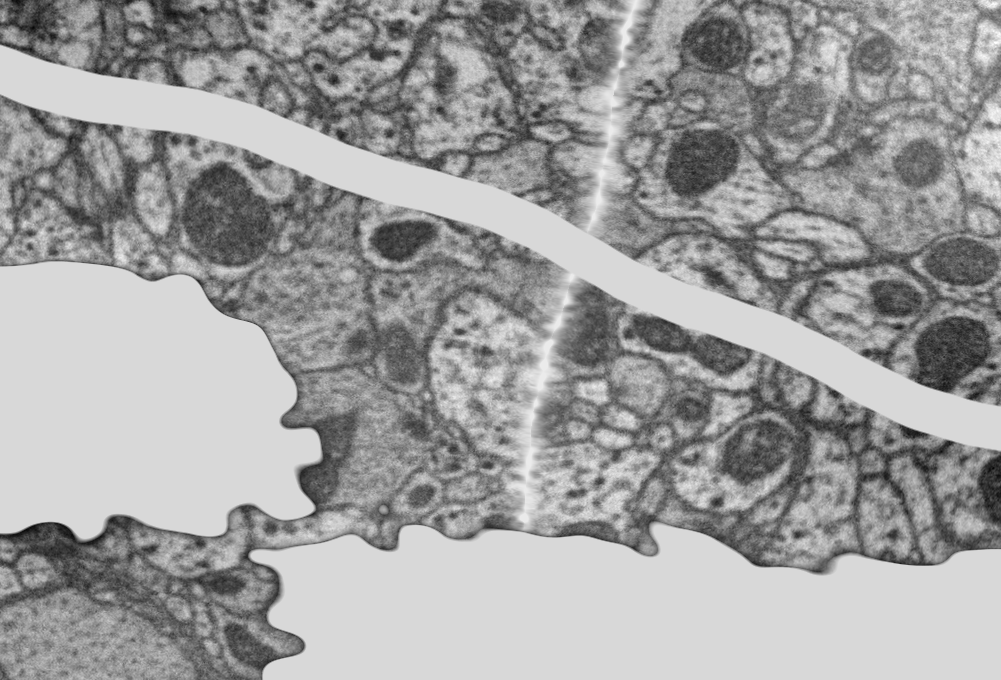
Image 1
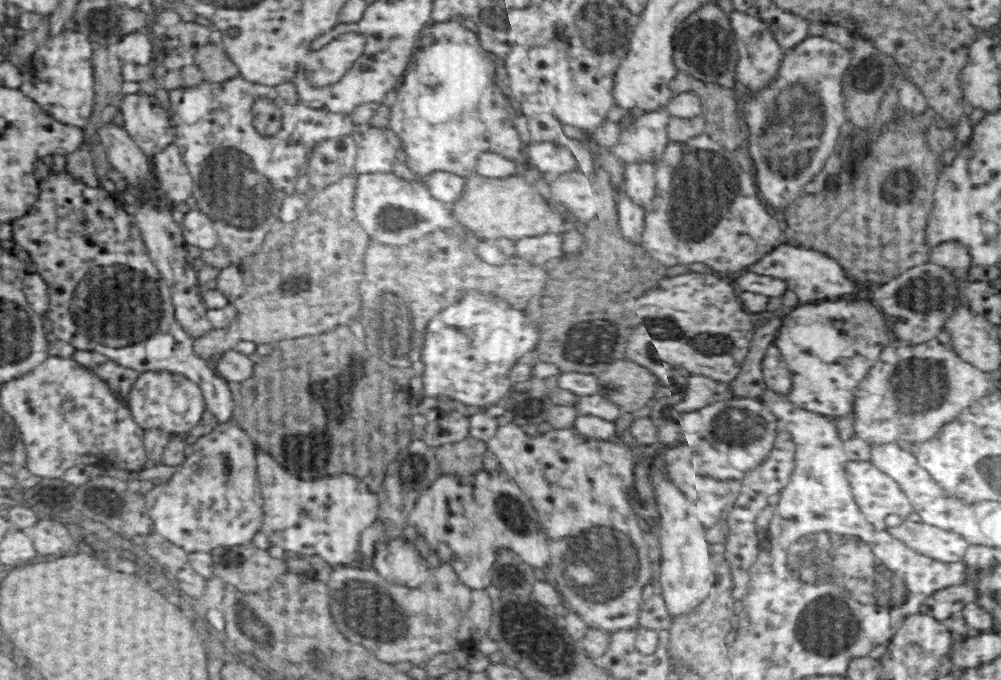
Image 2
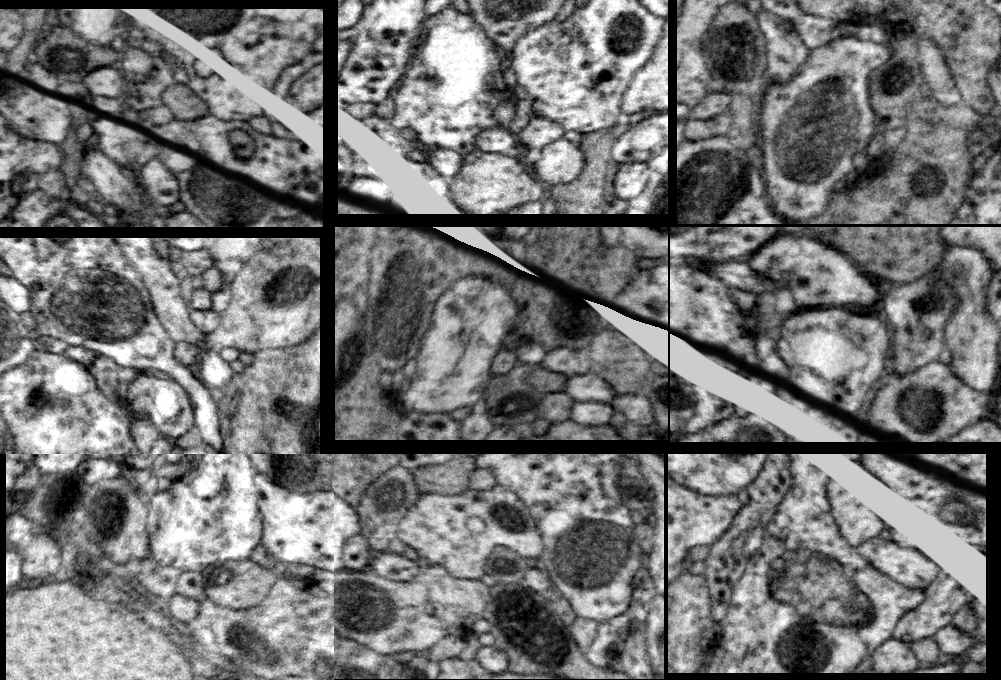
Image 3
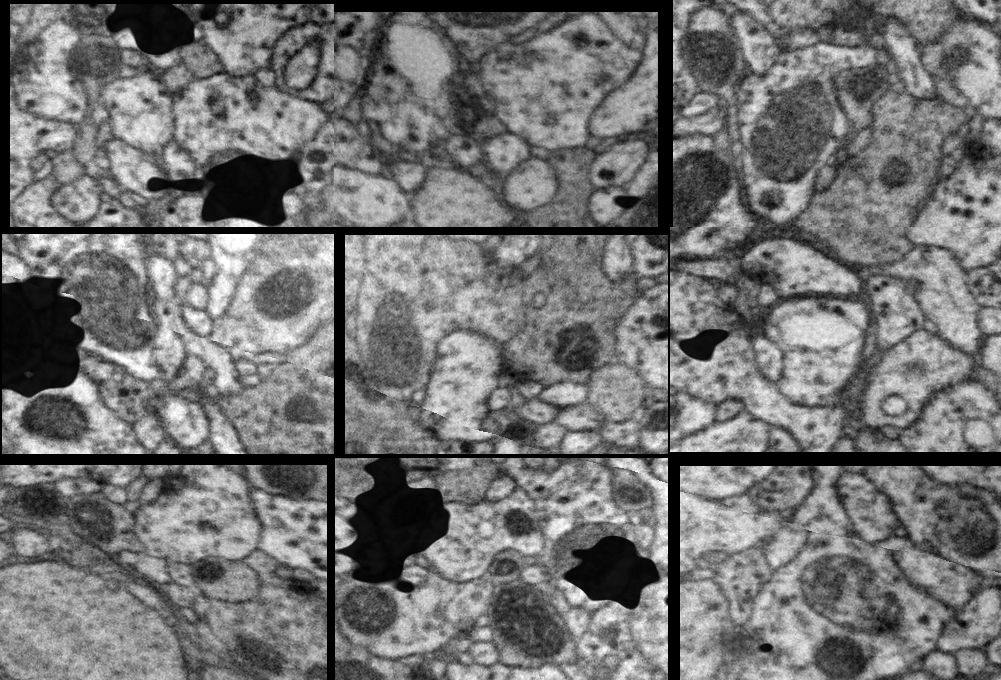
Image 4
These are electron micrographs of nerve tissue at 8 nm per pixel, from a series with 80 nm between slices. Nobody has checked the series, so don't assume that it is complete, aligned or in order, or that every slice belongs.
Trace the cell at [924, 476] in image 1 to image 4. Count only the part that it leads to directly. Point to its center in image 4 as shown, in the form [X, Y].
[969, 526]

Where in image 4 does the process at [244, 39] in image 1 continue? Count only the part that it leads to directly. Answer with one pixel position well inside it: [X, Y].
[202, 61]

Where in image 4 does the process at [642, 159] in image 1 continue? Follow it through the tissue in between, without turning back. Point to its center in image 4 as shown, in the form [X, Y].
[606, 205]

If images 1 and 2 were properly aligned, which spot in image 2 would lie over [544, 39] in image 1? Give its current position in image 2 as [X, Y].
[533, 14]

